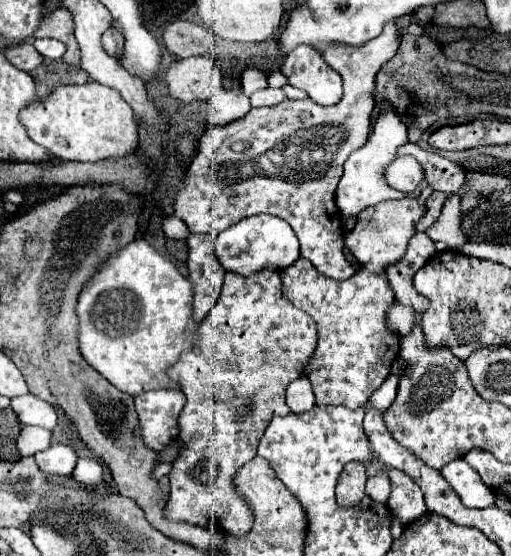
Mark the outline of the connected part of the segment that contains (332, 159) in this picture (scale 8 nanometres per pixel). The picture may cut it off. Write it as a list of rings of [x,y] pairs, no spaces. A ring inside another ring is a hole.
[[[391,21],[391,23],[385,25],[385,29],[383,29],[383,33],[381,33],[379,37],[371,39],[369,43],[365,43],[365,45],[361,45],[361,47],[329,47],[329,49],[325,49],[325,53],[321,53],[321,55],[323,55],[323,59],[343,77],[343,89],[345,89],[343,99],[341,99],[337,105],[333,105],[333,107],[315,105],[311,99],[303,99],[303,101],[289,101],[289,99],[285,99],[283,103],[273,105],[273,107],[257,107],[257,109],[251,109],[245,117],[235,119],[235,121],[227,123],[227,125],[209,127],[207,133],[205,133],[203,139],[201,139],[197,157],[195,157],[193,163],[187,167],[185,177],[183,177],[183,181],[181,181],[179,189],[177,189],[177,195],[175,195],[175,201],[173,201],[175,215],[187,223],[187,227],[189,227],[191,233],[211,233],[211,235],[219,235],[221,231],[225,231],[227,227],[231,227],[233,223],[237,223],[237,221],[241,221],[243,217],[249,217],[249,215],[269,213],[269,215],[281,217],[281,219],[287,221],[287,223],[293,227],[293,231],[297,233],[297,239],[299,239],[299,243],[301,243],[301,257],[309,259],[309,261],[315,265],[315,269],[317,269],[321,275],[325,275],[325,277],[331,277],[331,279],[335,279],[335,281],[349,279],[349,277],[355,273],[355,269],[353,269],[353,265],[351,265],[349,261],[345,261],[345,255],[343,255],[345,243],[343,243],[341,217],[339,217],[339,211],[337,211],[337,207],[335,207],[335,187],[337,187],[337,183],[339,183],[339,179],[341,179],[341,175],[343,175],[343,163],[345,163],[345,159],[347,159],[355,149],[359,149],[361,143],[365,143],[365,139],[367,139],[367,135],[369,135],[369,129],[371,129],[369,117],[371,117],[371,113],[373,113],[375,75],[377,75],[377,71],[381,69],[381,65],[387,63],[387,61],[395,55],[397,47],[399,47],[397,27],[395,27],[395,21]]]

